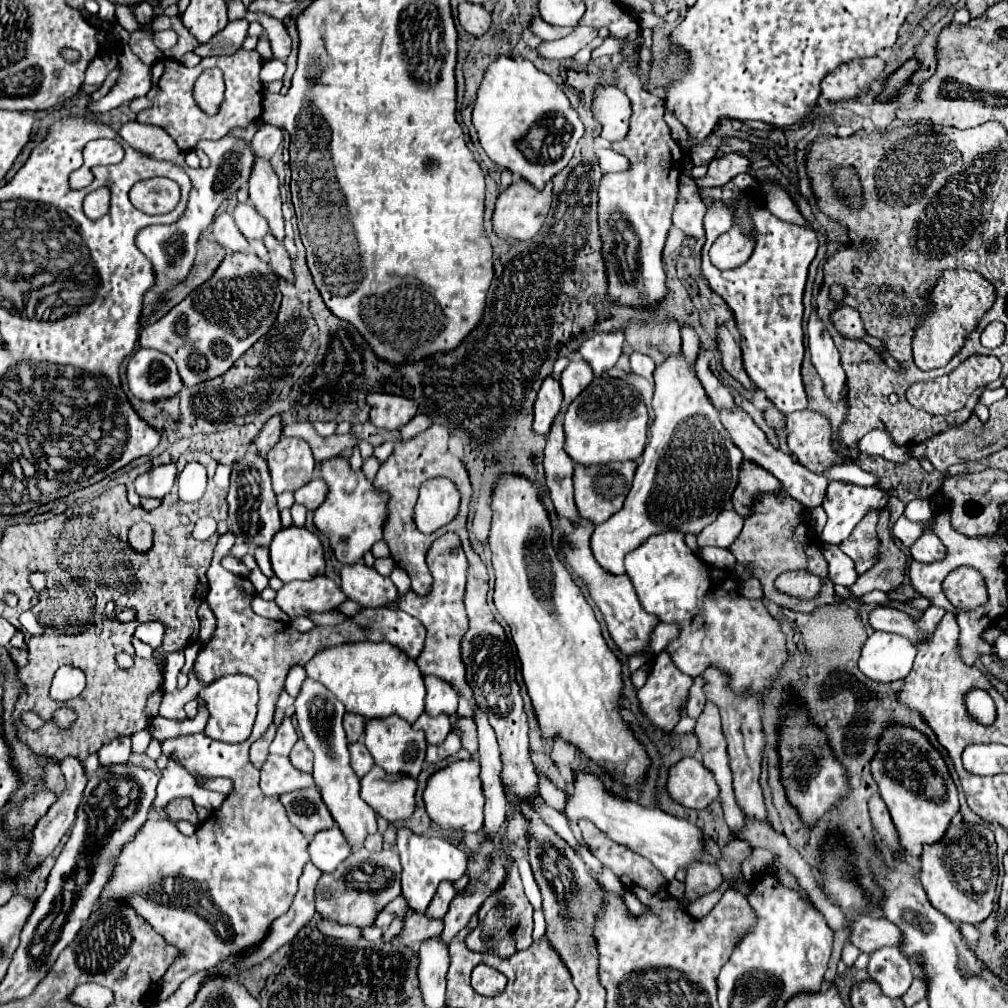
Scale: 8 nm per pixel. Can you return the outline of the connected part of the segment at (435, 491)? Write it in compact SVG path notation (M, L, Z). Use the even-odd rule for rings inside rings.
M447 478L427 480L421 486L421 494L413 510L413 522L419 532L433 534L455 518L457 508L459 492Z

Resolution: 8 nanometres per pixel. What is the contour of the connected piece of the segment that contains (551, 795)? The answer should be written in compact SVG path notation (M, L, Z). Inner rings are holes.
M538 774L539 783L538 789L540 796L557 811L564 811L567 801L566 793L559 790L551 780L543 774Z

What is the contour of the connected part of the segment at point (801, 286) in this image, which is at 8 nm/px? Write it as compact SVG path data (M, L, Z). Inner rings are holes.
M713 206L705 214L705 234L707 242L701 252L699 272L705 278L707 286L723 298L735 316L735 324L741 334L741 352L743 366L747 376L755 382L757 388L773 402L773 406L791 414L807 408L807 394L801 380L801 362L803 362L803 318L804 306L801 304L807 282L807 268L817 252L817 236L811 228L787 224L775 218L765 206L751 206L751 218L755 222L755 240L757 246L747 260L747 264L735 270L719 270L709 262L707 248L715 242L717 236L725 234L733 226L733 212L725 206Z

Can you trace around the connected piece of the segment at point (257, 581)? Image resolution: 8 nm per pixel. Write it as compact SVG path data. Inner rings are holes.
M259 568L251 570L251 574L249 574L249 576L251 576L249 580L251 580L251 584L255 586L255 590L257 590L257 592L263 592L263 590L269 586L269 578L267 578Z

